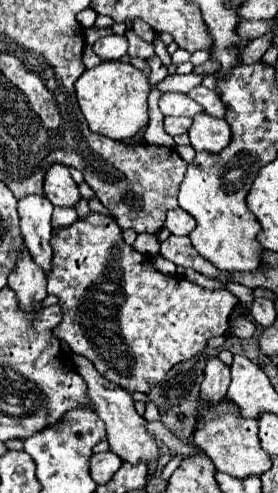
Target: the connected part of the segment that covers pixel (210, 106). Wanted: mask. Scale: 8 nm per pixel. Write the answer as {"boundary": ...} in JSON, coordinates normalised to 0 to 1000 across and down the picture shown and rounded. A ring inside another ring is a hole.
{"boundary":[[[712,172],[691,185],[676,185],[676,197],[698,201],[705,209],[719,209],[748,233],[763,233],[763,237],[806,237],[799,205],[784,201],[784,193],[770,185],[741,181],[734,172]]]}

